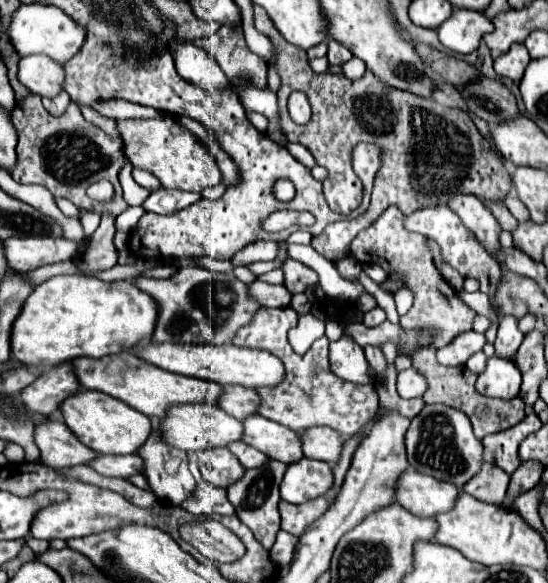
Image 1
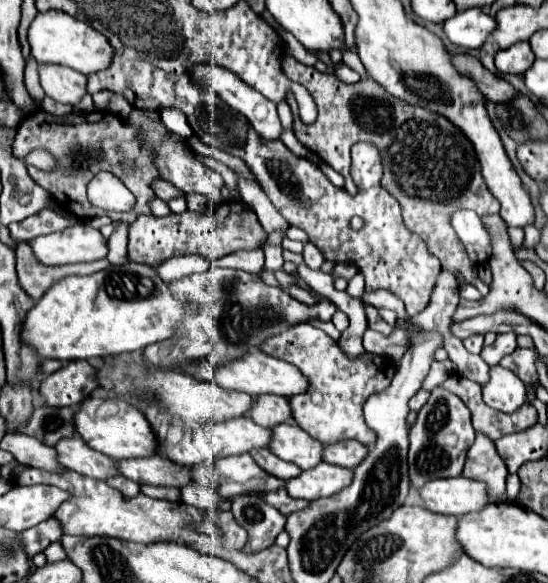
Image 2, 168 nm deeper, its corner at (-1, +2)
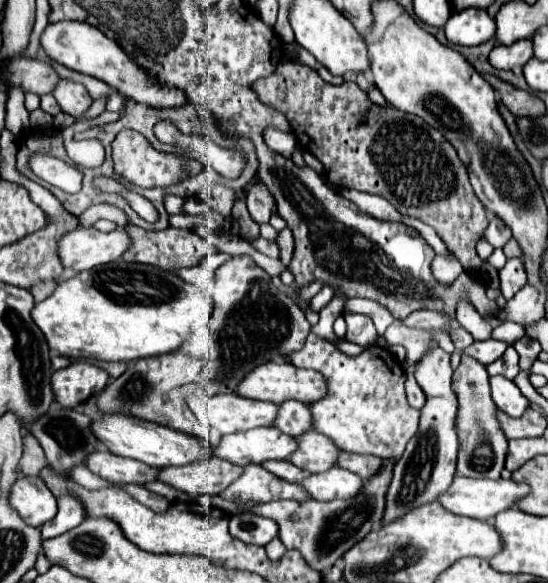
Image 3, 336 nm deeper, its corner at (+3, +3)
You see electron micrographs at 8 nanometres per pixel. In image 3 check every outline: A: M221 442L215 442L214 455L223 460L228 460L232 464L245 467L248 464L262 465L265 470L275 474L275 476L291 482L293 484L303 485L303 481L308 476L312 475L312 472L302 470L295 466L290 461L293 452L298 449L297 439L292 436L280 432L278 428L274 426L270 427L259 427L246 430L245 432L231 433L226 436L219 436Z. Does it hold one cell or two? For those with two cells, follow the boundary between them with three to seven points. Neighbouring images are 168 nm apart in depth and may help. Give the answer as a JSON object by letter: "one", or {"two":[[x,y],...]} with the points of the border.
{"A":{"two":[[289,460],[269,459],[265,460],[262,464]]}}

